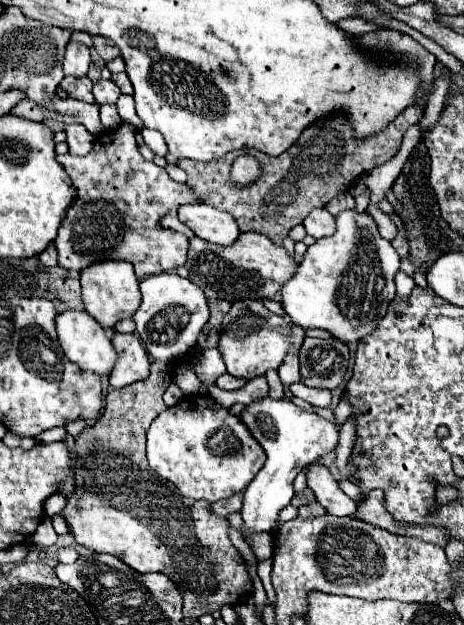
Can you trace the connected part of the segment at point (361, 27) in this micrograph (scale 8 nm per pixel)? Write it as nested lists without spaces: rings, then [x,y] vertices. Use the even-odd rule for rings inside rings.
[[[344,19],[338,23],[340,29],[344,29],[346,33],[352,33],[352,35],[366,35],[370,31],[378,31],[378,29],[384,29],[384,27],[378,27],[376,23],[370,23],[370,21],[364,21],[364,19]]]

